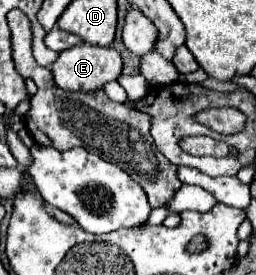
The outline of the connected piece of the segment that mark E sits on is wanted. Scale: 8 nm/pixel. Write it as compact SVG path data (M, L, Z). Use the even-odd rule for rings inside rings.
M75 45L53 63L55 83L65 91L95 91L121 73L121 55L113 47Z

